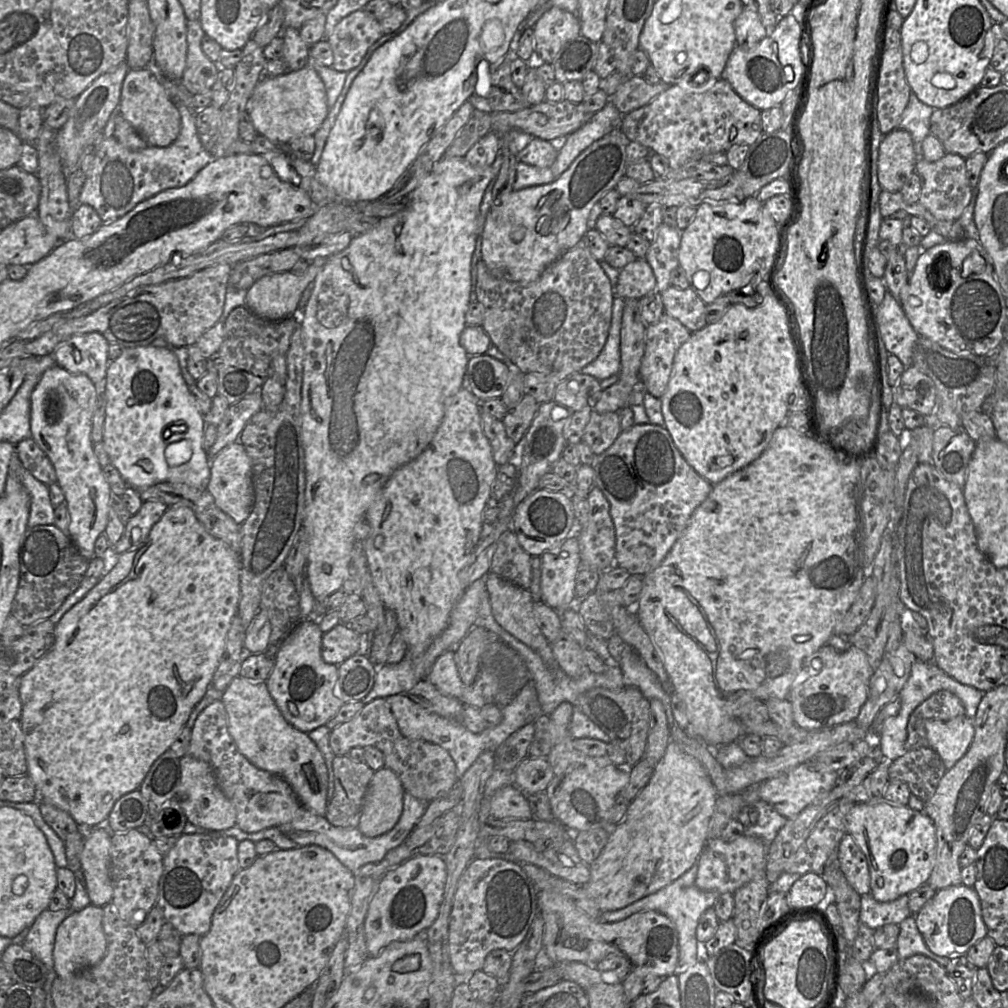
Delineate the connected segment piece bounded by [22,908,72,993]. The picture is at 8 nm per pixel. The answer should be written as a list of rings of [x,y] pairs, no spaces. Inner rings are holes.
[[[71,908],[42,911],[29,927],[28,934],[22,944],[23,948],[37,957],[48,970],[44,983],[45,993],[51,992],[52,984],[58,977],[54,969],[53,949],[56,931],[59,925],[72,913]]]

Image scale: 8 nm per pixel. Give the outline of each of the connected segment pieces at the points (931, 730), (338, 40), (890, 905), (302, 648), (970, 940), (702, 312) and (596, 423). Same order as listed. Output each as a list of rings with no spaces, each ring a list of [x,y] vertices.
[[[963,715],[949,721],[932,720],[926,724],[926,733],[929,743],[949,770],[971,745],[975,735],[975,718]]]
[[[357,10],[341,19],[327,38],[333,51],[332,68],[349,72],[357,67],[369,47],[383,32],[379,21],[370,17],[364,10]]]
[[[871,893],[861,896],[860,922],[876,930],[885,924],[900,924],[911,916],[909,895],[904,894],[890,902],[879,902]]]
[[[303,619],[277,647],[274,667],[266,680],[284,718],[305,733],[326,725],[344,704],[336,694],[338,666],[326,663],[321,655],[323,634],[318,620]]]
[[[963,884],[938,890],[914,916],[927,948],[942,957],[965,955],[970,947],[988,934],[979,897],[972,887]]]
[[[670,285],[661,292],[664,313],[677,319],[689,331],[706,326],[706,305],[691,287],[679,289]]]
[[[592,411],[582,441],[595,455],[608,449],[622,432],[618,412],[597,413]]]

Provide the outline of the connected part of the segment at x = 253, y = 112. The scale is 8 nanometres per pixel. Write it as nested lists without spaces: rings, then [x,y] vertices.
[[[306,65],[296,71],[289,71],[280,76],[264,76],[255,86],[247,102],[247,114],[258,135],[264,136],[275,143],[289,144],[292,140],[314,135],[320,128],[329,112],[326,89],[317,72]]]

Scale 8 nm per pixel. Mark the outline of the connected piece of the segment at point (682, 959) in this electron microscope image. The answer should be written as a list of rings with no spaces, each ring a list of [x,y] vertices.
[[[694,864],[682,876],[673,881],[663,889],[650,894],[640,900],[618,910],[601,912],[601,919],[612,923],[621,921],[635,913],[645,911],[656,911],[667,916],[675,925],[678,937],[678,966],[674,974],[678,975],[698,961],[696,929],[702,914],[713,907],[719,897],[718,892],[705,891],[695,884],[698,865]]]

